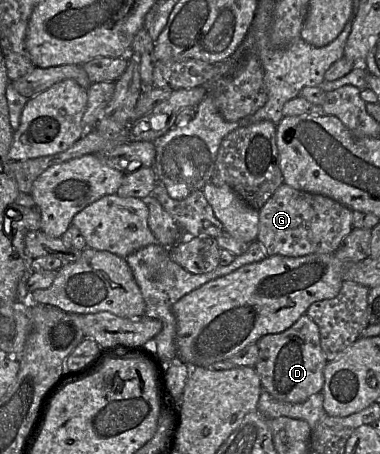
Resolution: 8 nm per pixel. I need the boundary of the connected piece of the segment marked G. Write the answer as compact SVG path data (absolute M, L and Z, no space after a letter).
M283 183L259 210L260 242L269 256L302 257L309 254L334 254L352 231L353 210L318 194L294 189Z

